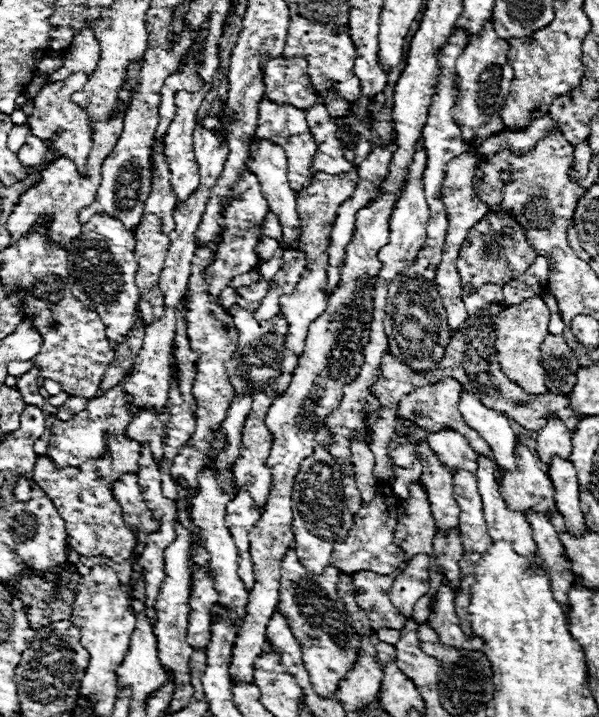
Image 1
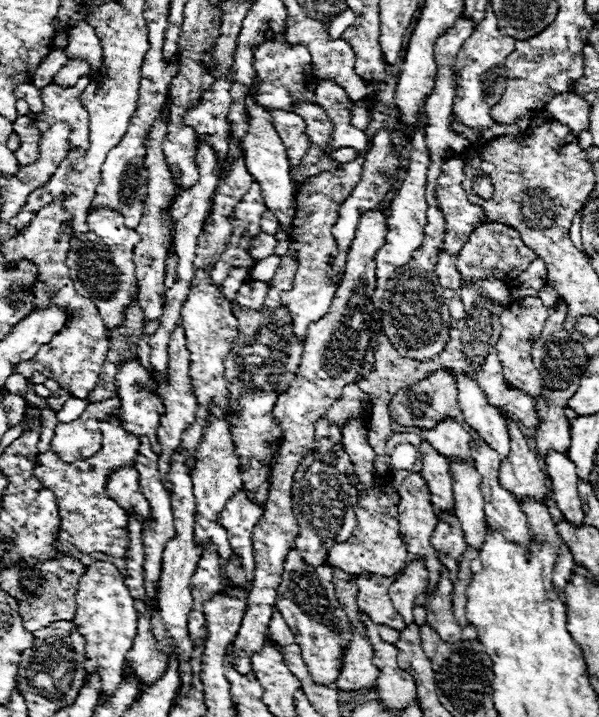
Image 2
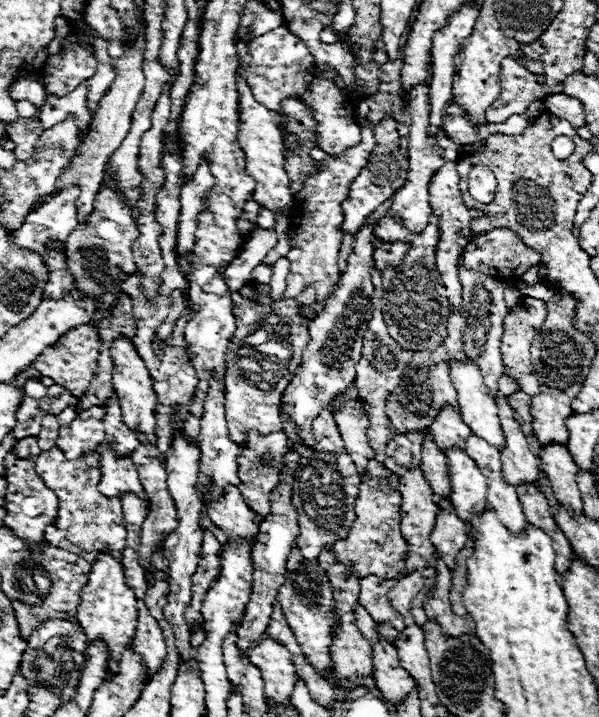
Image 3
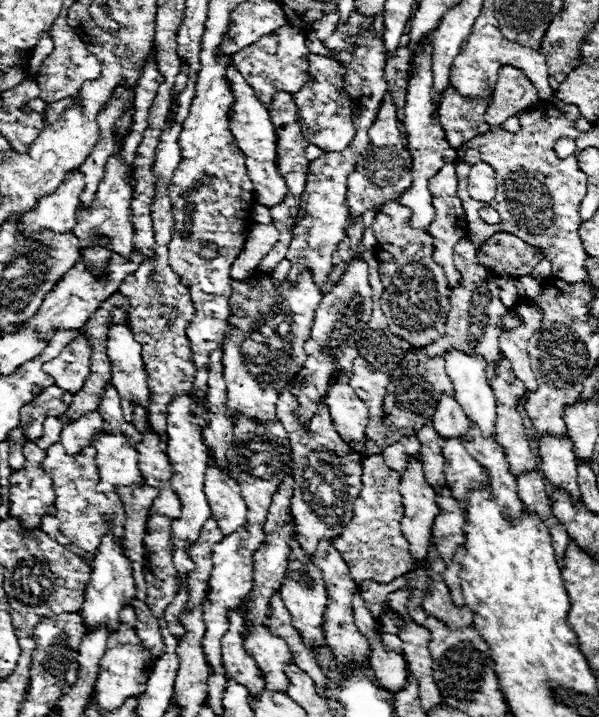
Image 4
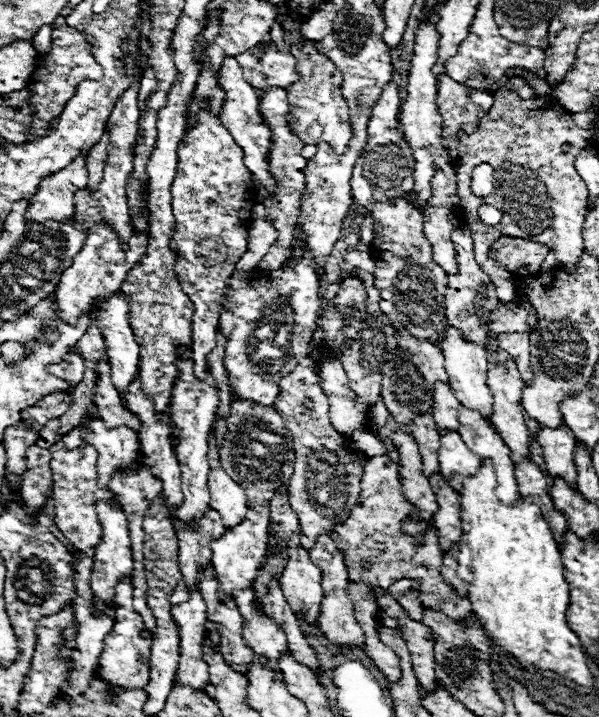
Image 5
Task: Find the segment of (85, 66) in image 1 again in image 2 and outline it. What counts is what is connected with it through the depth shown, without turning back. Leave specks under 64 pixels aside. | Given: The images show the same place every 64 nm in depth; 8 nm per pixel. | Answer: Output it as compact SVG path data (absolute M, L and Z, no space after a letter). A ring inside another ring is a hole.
M86 22L76 24L69 32L68 45L64 49L67 58L86 58L92 66L92 72L96 72L100 60L102 60L102 46L96 38L92 26Z

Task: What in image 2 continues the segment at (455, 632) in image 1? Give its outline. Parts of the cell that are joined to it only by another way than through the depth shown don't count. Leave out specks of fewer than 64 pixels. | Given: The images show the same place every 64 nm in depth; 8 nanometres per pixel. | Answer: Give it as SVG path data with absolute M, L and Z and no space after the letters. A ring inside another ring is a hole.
M442 568L442 574L446 580L438 580L434 598L428 598L426 612L428 612L428 624L444 638L446 642L462 642L462 640L474 640L478 636L474 624L468 624L466 628L460 626L452 614L452 580L448 578L446 568Z

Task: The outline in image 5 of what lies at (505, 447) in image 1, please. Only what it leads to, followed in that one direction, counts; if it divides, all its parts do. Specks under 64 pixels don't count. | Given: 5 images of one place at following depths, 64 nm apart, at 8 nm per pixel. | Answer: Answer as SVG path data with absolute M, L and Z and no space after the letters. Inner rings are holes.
M446 326L442 330L442 334L436 336L436 340L432 340L432 342L440 342L440 348L446 356L446 372L448 372L448 378L450 378L448 382L450 382L452 390L456 392L460 404L464 404L472 410L478 410L478 412L482 412L482 416L490 418L492 416L492 394L488 390L488 384L486 384L488 360L486 360L484 348L468 342L462 336L462 332L458 328L452 328L452 326Z

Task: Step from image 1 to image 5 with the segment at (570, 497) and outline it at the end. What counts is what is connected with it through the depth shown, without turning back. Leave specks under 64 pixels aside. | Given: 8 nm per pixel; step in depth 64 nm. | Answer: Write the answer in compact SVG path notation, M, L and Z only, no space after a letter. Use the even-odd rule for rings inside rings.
M568 426L544 428L536 432L536 442L544 450L544 464L552 478L560 476L570 486L576 486L576 466L574 466L574 446L576 438Z

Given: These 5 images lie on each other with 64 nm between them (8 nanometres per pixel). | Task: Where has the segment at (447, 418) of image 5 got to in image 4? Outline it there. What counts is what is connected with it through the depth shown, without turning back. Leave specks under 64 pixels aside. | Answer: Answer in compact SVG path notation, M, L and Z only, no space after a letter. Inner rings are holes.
M448 394L440 396L436 412L432 416L432 424L442 438L460 438L468 430L468 418L464 416L462 406L456 402L454 396Z

